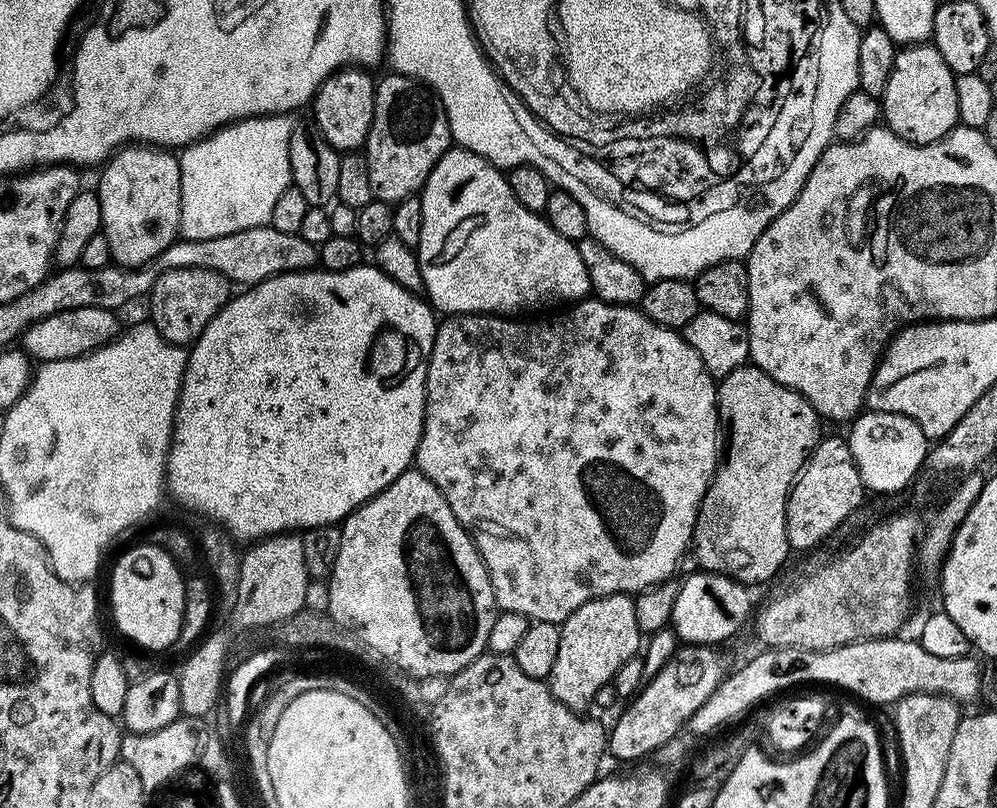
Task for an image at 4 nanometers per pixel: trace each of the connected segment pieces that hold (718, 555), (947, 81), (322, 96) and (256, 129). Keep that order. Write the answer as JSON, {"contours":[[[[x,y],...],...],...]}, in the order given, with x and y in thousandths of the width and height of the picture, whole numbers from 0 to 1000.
{"contours":[[[[757,453],[736,458],[721,472],[718,504],[722,524],[728,536],[728,558],[702,623],[698,650],[694,657],[693,677],[698,678],[698,693],[708,708],[731,713],[742,723],[766,723],[790,693],[792,679],[788,661],[788,626],[790,613],[802,580],[810,573],[814,558],[824,543],[824,517],[803,485],[784,478],[772,463]]],[[[928,52],[904,58],[897,72],[897,84],[893,87],[893,101],[889,101],[889,111],[885,120],[886,152],[898,168],[905,171],[911,178],[941,176],[963,153],[959,97],[959,90],[953,87],[953,82],[949,82],[945,67],[941,67],[938,54]]],[[[360,82],[342,84],[340,89],[327,97],[317,113],[317,121],[311,130],[312,147],[323,161],[323,171],[331,176],[338,188],[356,188],[364,184],[369,176],[369,167],[375,151],[375,121],[377,99],[372,88]]],[[[292,142],[251,144],[218,158],[212,168],[188,179],[181,196],[181,292],[186,297],[223,295],[223,290],[239,290],[239,285],[264,282],[275,265],[275,250],[293,228],[291,210]]]]}

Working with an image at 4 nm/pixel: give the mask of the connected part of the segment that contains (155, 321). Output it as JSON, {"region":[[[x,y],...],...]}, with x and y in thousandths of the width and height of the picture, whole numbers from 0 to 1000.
{"region":[[[179,332],[161,337],[147,373],[152,385],[150,399],[173,426],[192,428],[207,403],[231,370],[231,348],[223,339],[207,332]]]}

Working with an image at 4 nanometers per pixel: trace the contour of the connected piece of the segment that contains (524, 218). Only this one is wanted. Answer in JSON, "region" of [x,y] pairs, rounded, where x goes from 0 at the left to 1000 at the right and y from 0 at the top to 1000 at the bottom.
{"region":[[[454,181],[450,183],[449,189],[442,196],[435,205],[435,210],[431,210],[431,220],[427,226],[423,236],[420,239],[421,249],[423,250],[423,295],[421,296],[421,306],[419,308],[419,316],[421,318],[421,333],[423,334],[423,344],[425,345],[425,361],[428,370],[431,373],[434,382],[441,389],[522,389],[525,381],[546,381],[549,376],[558,376],[554,379],[570,379],[579,371],[587,370],[593,363],[594,355],[592,354],[592,339],[588,339],[588,329],[584,324],[584,314],[580,314],[578,302],[573,297],[564,295],[564,290],[560,290],[560,285],[556,285],[556,280],[552,280],[549,271],[543,264],[533,262],[528,260],[528,255],[524,255],[524,250],[520,250],[520,245],[516,245],[516,235],[512,235],[510,229],[509,217],[503,209],[497,208],[491,200],[487,200],[479,191],[475,191],[471,186],[460,181]]]}

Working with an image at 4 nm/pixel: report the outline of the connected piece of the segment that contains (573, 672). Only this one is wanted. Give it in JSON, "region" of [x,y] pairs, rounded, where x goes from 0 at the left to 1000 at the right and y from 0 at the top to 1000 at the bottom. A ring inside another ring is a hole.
{"region":[[[630,735],[605,738],[588,745],[576,755],[562,774],[560,816],[548,845],[556,864],[569,876],[586,879],[594,871],[600,853],[614,845],[628,814],[639,811],[644,802],[644,785],[636,766],[636,741]]]}

